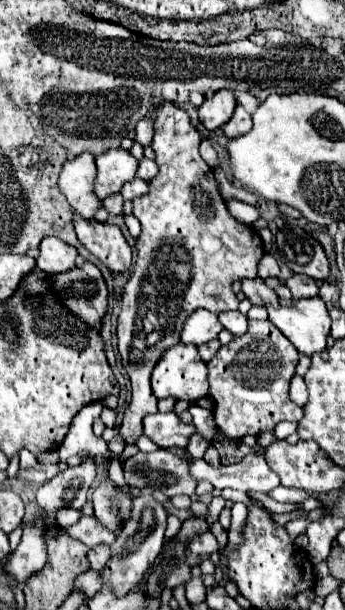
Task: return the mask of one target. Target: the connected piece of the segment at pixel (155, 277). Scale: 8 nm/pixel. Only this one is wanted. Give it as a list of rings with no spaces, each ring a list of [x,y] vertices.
[[[162,104],[154,114],[154,140],[152,150],[156,152],[156,164],[160,168],[158,176],[148,182],[148,192],[140,198],[132,200],[132,214],[140,220],[142,232],[136,240],[138,258],[132,276],[128,278],[122,294],[122,310],[118,316],[118,350],[122,356],[122,366],[126,368],[132,382],[132,400],[120,424],[120,434],[128,444],[142,434],[142,418],[146,414],[158,412],[158,398],[152,394],[150,376],[162,354],[180,342],[180,330],[184,320],[198,308],[206,308],[210,312],[226,312],[238,310],[238,298],[232,294],[232,282],[240,278],[254,278],[256,266],[264,256],[262,238],[256,230],[246,224],[240,224],[226,210],[226,202],[218,194],[216,180],[212,168],[198,154],[200,132],[190,122],[190,116],[184,108],[176,104]]]

